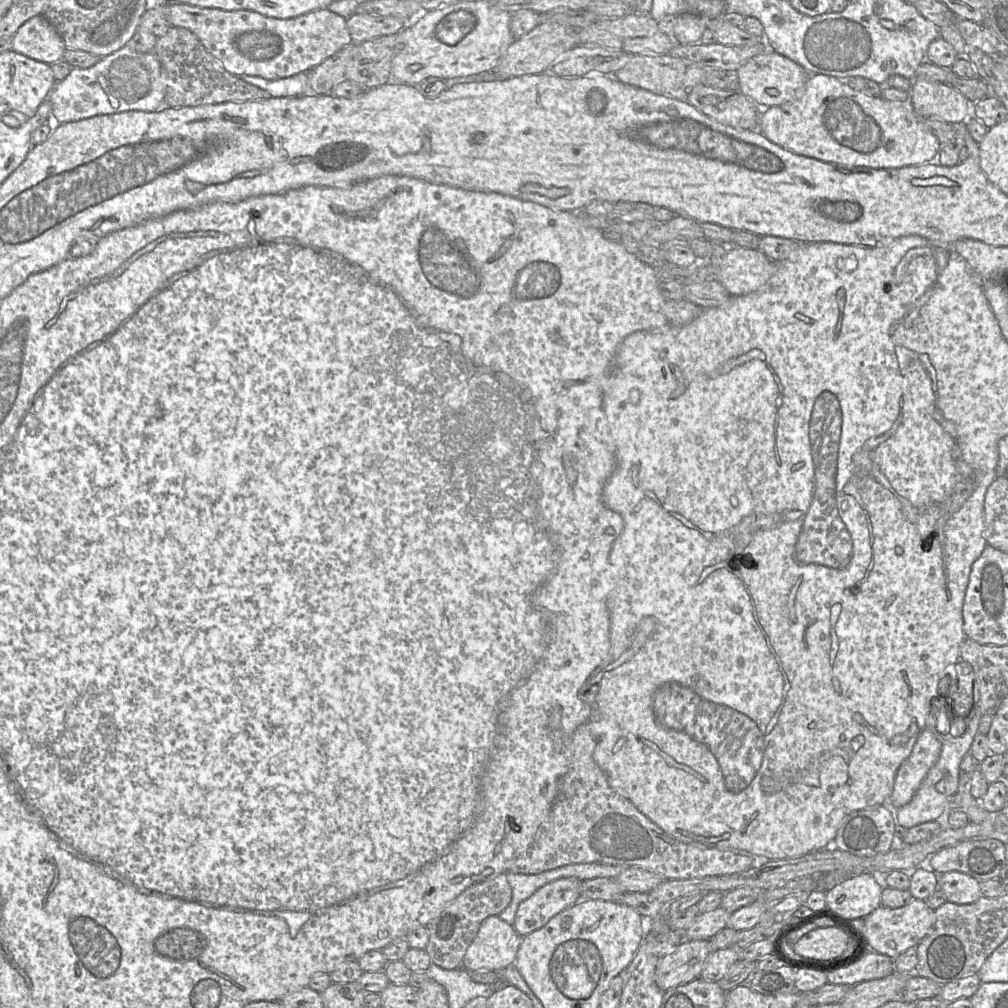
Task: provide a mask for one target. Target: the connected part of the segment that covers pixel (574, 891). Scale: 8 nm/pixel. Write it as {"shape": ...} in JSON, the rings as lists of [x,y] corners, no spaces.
{"shape":[[[573,877],[559,878],[537,889],[521,902],[513,927],[524,937],[546,925],[549,920],[581,900],[582,881]]]}

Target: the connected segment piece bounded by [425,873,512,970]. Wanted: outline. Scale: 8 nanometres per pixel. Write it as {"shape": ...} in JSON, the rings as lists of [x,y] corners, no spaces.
{"shape":[[[507,873],[493,879],[475,883],[465,889],[425,926],[429,931],[429,941],[425,948],[431,963],[444,969],[462,967],[467,948],[476,937],[481,923],[490,916],[499,915],[512,900],[512,888],[507,881]]]}

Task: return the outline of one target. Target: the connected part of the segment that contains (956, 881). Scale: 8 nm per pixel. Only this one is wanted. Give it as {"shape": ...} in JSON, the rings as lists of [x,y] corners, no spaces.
{"shape":[[[951,871],[938,875],[938,889],[947,902],[970,904],[982,897],[978,880],[972,876]]]}

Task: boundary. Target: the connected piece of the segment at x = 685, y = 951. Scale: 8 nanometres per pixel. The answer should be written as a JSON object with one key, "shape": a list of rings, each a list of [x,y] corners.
{"shape":[[[688,940],[659,958],[655,982],[664,992],[697,978],[707,957],[715,950],[710,940]]]}

